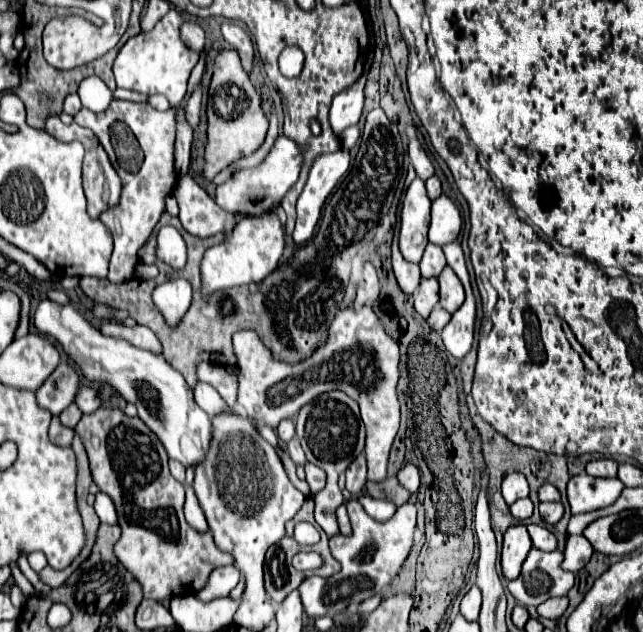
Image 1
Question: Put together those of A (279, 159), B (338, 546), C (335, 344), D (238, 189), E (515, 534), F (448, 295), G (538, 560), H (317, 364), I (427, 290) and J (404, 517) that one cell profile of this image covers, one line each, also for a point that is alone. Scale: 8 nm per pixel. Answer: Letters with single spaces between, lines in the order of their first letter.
A D
B J
C H
E
F
G
I

